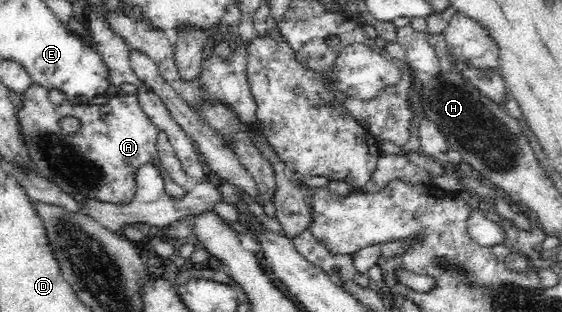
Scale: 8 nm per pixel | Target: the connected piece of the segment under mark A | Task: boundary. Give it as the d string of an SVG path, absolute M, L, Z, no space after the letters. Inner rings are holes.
M32 83L21 95L22 106L16 109L30 163L42 178L70 196L80 193L86 199L125 204L130 203L138 191L138 172L142 165L150 164L160 172L166 194L177 199L187 194L160 163L156 148L160 131L144 114L135 95L120 91L109 96L104 105L72 105L67 101L56 106L48 99L48 93L41 85ZM66 115L82 121L77 135L66 135L60 130L60 119Z

